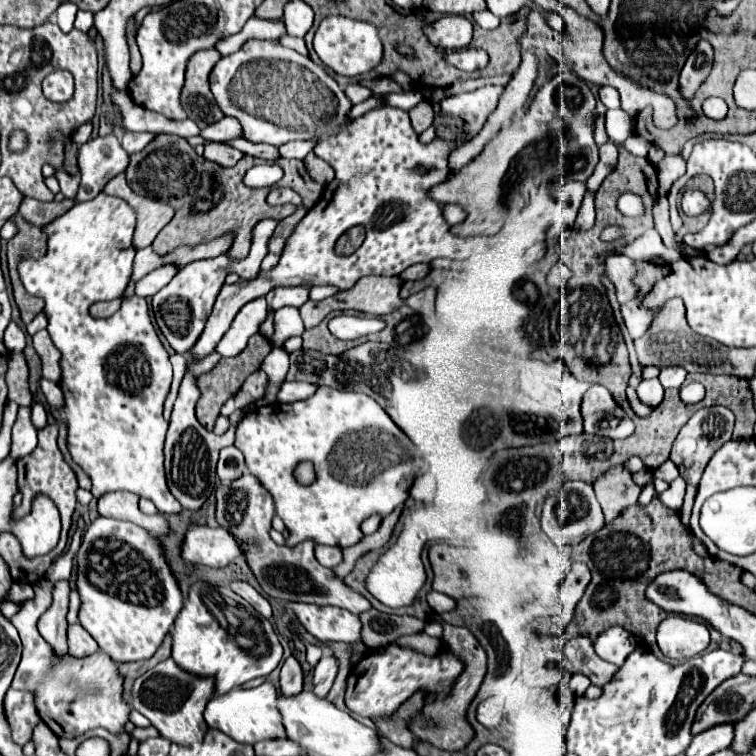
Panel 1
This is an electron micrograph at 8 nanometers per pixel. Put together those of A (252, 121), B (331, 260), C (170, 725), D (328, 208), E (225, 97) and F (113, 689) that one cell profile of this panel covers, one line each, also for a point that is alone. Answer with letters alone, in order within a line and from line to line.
A E
B D
C
F

